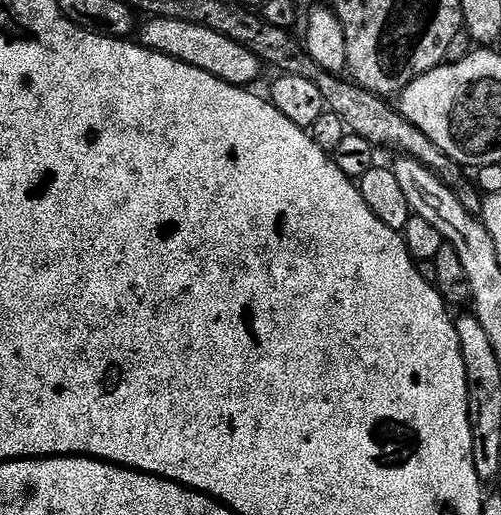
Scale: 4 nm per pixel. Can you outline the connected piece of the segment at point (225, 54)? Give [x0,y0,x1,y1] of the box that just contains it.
[136,17,264,86]

